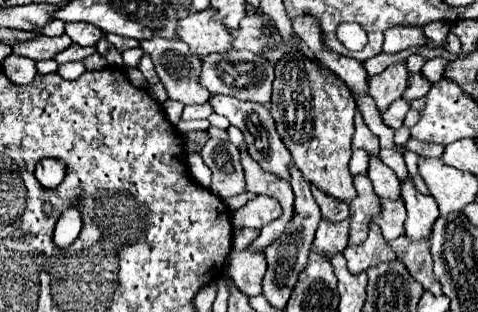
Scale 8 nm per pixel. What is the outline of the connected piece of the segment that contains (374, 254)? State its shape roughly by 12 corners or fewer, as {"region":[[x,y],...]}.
{"region":[[370,224],[360,248],[348,246],[344,256],[352,274],[380,262],[396,260],[378,224]]}

